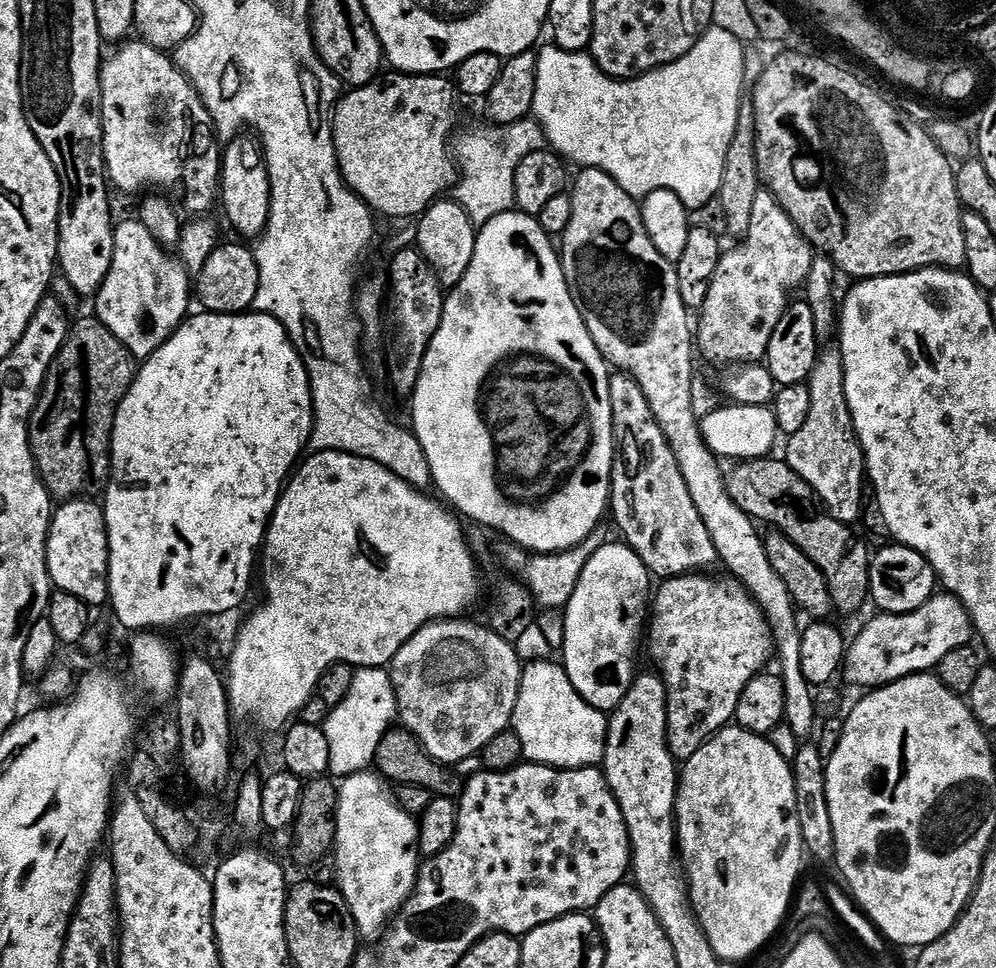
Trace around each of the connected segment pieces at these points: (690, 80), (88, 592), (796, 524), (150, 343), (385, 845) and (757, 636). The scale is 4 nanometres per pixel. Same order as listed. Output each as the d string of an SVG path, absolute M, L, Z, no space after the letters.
M712 26L701 36L700 41L689 50L682 58L678 58L673 64L667 64L661 68L655 68L645 76L638 76L630 80L618 80L615 76L607 76L597 66L591 55L584 52L567 52L555 46L541 47L536 57L536 93L534 94L534 106L532 116L540 123L544 136L549 140L551 151L563 158L569 165L578 164L581 169L597 168L604 171L626 192L626 194L643 198L654 190L670 190L678 194L678 198L685 208L695 210L704 208L708 203L715 201L723 186L724 171L727 164L727 152L731 148L731 142L735 138L736 128L739 126L739 118L742 111L740 99L745 99L746 84L744 88L744 48L745 45L734 35L726 30Z
M77 498L64 502L55 509L52 526L48 529L48 573L53 585L66 594L74 594L83 604L109 603L108 598L108 528L104 525L104 510L99 503L91 504L91 499Z
M771 458L751 459L743 461L736 473L727 477L729 495L737 501L749 516L757 521L765 520L773 529L783 532L793 544L810 558L825 576L831 596L831 607L837 612L856 612L864 603L869 603L868 570L870 567L870 551L864 544L856 541L853 529L849 525L838 522L832 516L807 516L799 512L790 503L802 502L806 498L806 485L787 461L770 460Z
M138 218L120 221L115 225L114 254L112 265L102 282L100 291L94 297L95 315L124 344L136 358L153 356L173 332L184 323L188 312L188 292L190 296L190 276L179 259L167 256L165 245L154 238L154 234Z
M365 770L343 777L339 781L338 787L339 796L334 815L336 831L334 856L336 852L337 880L335 883L338 885L341 895L344 896L357 925L364 928L365 926L376 928L380 923L383 925L412 895L422 863L421 857L416 857L421 829L418 827L417 817L412 817L415 815L407 807L401 806L395 799L392 801L384 793L385 781L375 771Z
M687 574L685 576L673 576L665 579L664 584L655 589L654 599L650 604L650 623L646 628L646 644L648 640L648 652L652 655L652 660L657 664L658 675L664 682L664 688L668 691L668 751L672 753L677 761L683 762L690 759L705 742L711 740L716 733L723 728L729 727L733 723L736 715L736 707L739 705L740 698L748 688L748 684L753 679L765 671L768 659L774 656L774 639L768 621L765 620L764 613L753 597L749 595L747 588L735 578L728 580L711 580L708 574Z

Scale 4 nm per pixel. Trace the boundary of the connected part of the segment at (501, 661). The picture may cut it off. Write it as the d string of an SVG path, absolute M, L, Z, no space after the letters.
M437 622L428 624L422 630L415 632L408 641L402 646L402 650L398 650L398 654L393 658L390 665L390 675L392 677L392 685L396 691L396 710L398 720L403 727L407 728L421 746L424 747L429 754L439 760L445 766L453 766L452 764L460 764L463 760L468 760L471 756L479 757L483 753L484 748L495 736L509 731L512 723L512 715L514 714L514 706L518 702L518 690L520 689L520 674L522 671L522 659L516 653L517 649L513 645L508 644L497 633L493 632L491 627L484 626L482 628L478 624L460 624L464 622Z

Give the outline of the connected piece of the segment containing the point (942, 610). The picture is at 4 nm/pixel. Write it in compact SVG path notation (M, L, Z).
M951 594L933 595L918 610L903 614L880 614L877 620L872 620L856 636L856 641L847 645L842 665L842 678L848 684L853 684L860 690L875 690L883 688L886 684L893 684L895 680L901 680L913 674L924 674L935 669L954 650L965 647L968 639L973 639L974 629L972 618L965 610L964 604L957 596Z

